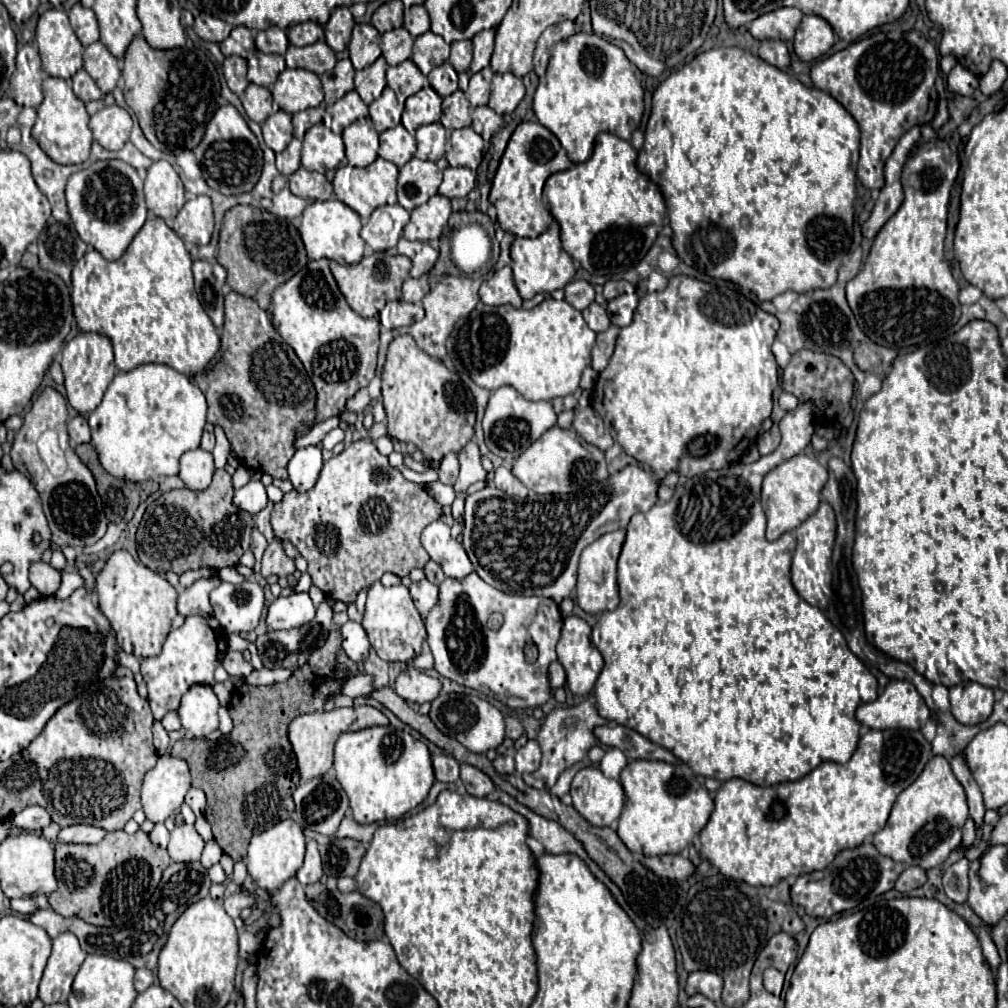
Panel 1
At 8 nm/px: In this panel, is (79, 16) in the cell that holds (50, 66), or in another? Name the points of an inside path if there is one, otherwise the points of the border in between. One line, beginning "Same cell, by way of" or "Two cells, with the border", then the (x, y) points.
Two cells, with the border (67, 12), (70, 25), (76, 37), (78, 37), (80, 43), (85, 48)

